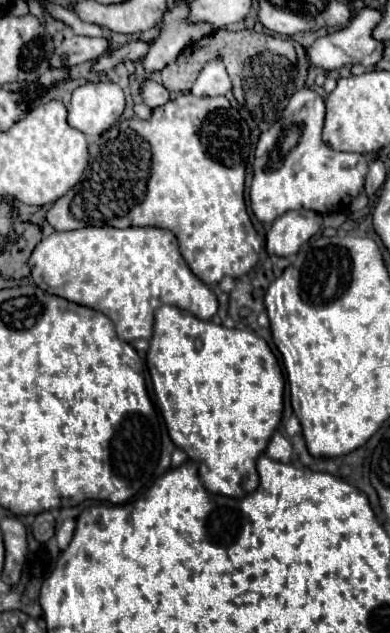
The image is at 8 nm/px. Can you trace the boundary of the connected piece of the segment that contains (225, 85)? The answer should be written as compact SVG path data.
M216 57L202 67L190 93L196 97L216 97L216 95L226 95L230 87L232 87L230 77L226 73L222 57Z

